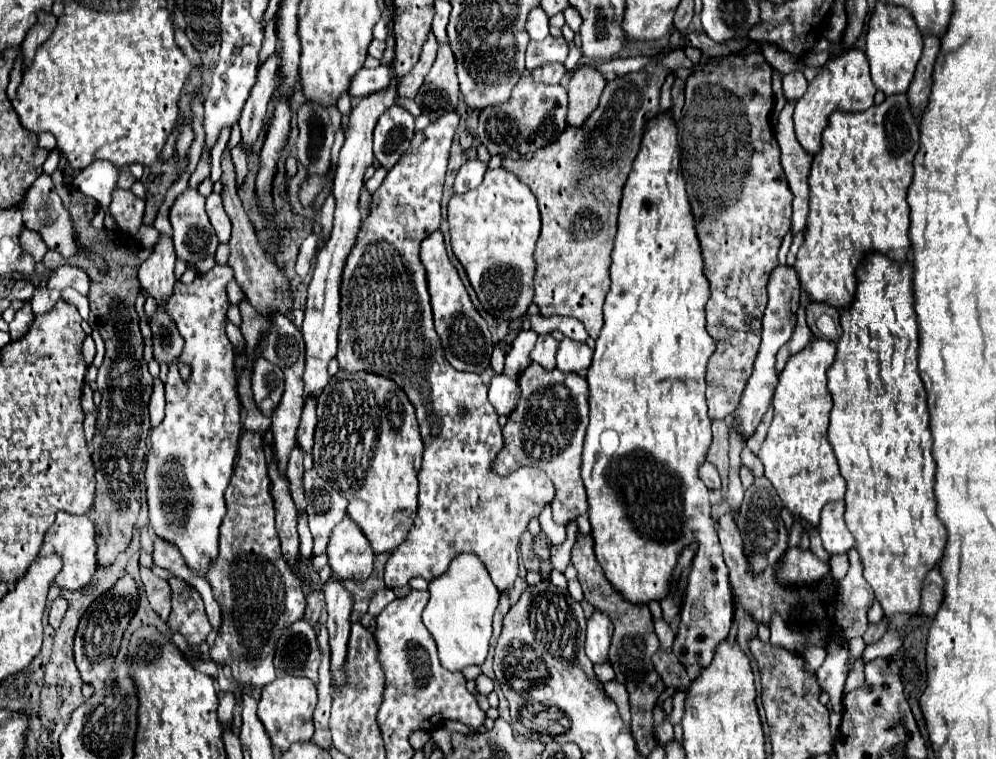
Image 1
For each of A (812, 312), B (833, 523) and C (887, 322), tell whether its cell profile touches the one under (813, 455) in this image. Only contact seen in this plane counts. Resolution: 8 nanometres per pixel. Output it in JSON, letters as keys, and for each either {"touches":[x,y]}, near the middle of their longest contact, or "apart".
{"A":{"touches":[825,338]},"B":{"touches":[823,507]},"C":{"touches":[828,423]}}

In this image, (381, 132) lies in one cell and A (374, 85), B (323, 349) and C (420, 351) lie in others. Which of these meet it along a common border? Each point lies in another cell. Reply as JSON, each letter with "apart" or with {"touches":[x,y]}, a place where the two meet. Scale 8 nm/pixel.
{"A":"apart","B":{"touches":[374,128]},"C":{"touches":[405,151]}}

